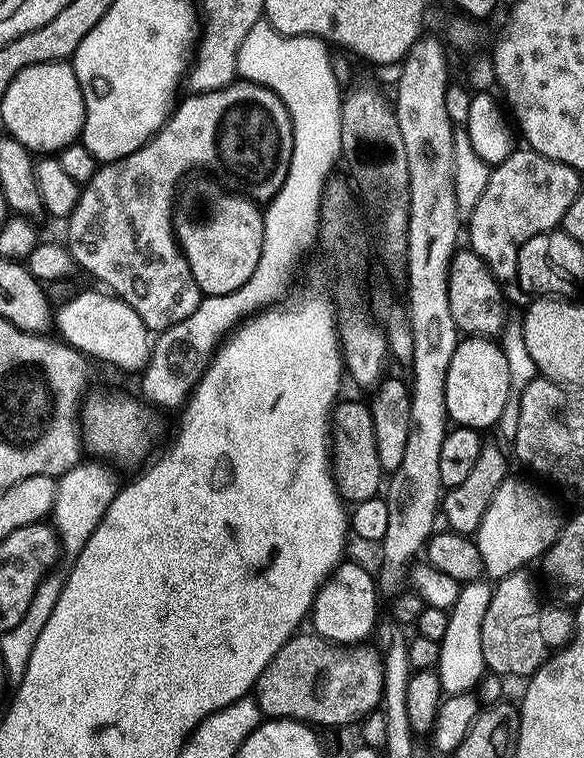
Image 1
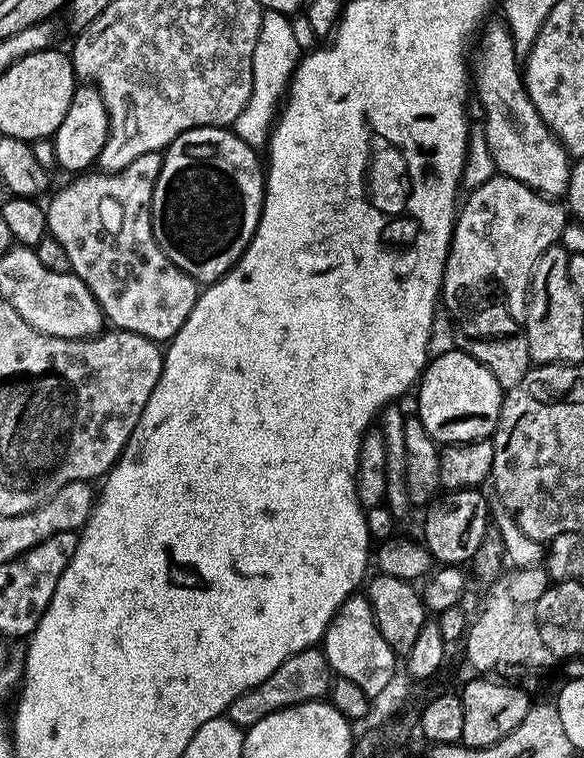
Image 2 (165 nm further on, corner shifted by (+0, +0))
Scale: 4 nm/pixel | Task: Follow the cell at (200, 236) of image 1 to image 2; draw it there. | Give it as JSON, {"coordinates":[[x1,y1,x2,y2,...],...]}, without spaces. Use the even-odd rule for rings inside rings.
{"coordinates":[[202,126,191,128,163,153,162,170,152,195,152,236,166,254,166,258,178,270,182,270,197,285,207,286,218,282,242,258,258,230,258,222,264,205,265,165,252,148,231,127]]}

